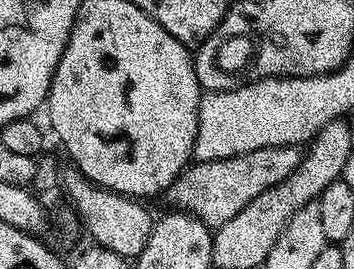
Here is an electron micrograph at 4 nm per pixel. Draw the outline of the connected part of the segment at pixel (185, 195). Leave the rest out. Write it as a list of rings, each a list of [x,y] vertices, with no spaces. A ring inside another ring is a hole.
[[[296,145],[289,146],[265,146],[261,150],[249,150],[249,154],[237,154],[233,158],[221,158],[220,160],[200,160],[192,163],[179,173],[179,177],[168,186],[165,199],[168,200],[172,209],[180,212],[188,212],[191,216],[196,216],[201,222],[205,222],[207,227],[218,230],[229,218],[241,214],[253,198],[258,198],[260,194],[265,194],[277,182],[285,182],[297,170],[299,163],[303,161],[303,152]]]

